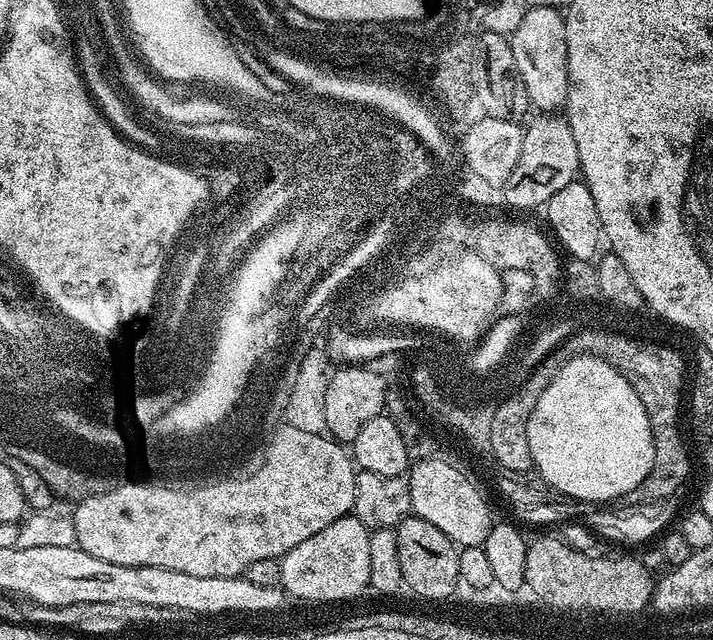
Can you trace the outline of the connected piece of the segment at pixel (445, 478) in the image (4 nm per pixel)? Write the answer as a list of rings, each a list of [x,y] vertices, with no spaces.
[[[446,459],[417,460],[411,465],[406,481],[410,488],[411,511],[415,515],[430,522],[430,526],[438,526],[438,530],[442,530],[442,534],[446,534],[446,538],[450,538],[460,548],[479,548],[484,545],[494,517],[467,471]]]

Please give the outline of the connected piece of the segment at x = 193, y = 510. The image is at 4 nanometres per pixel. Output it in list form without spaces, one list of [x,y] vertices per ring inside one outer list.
[[[281,427],[250,481],[226,483],[210,490],[195,487],[195,491],[152,486],[151,482],[133,487],[125,483],[104,494],[86,497],[75,505],[76,513],[70,516],[75,543],[86,550],[86,554],[102,558],[102,562],[118,562],[118,566],[158,566],[162,570],[198,574],[198,578],[243,576],[251,564],[262,558],[283,558],[298,542],[314,538],[318,530],[326,530],[330,522],[349,515],[355,506],[357,469],[351,455],[343,443],[318,433]]]

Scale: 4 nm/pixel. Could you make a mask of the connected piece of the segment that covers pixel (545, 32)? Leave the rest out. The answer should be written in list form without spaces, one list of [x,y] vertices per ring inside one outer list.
[[[529,7],[509,40],[519,76],[526,86],[529,103],[544,114],[561,111],[568,100],[568,55],[563,13],[550,7]]]

